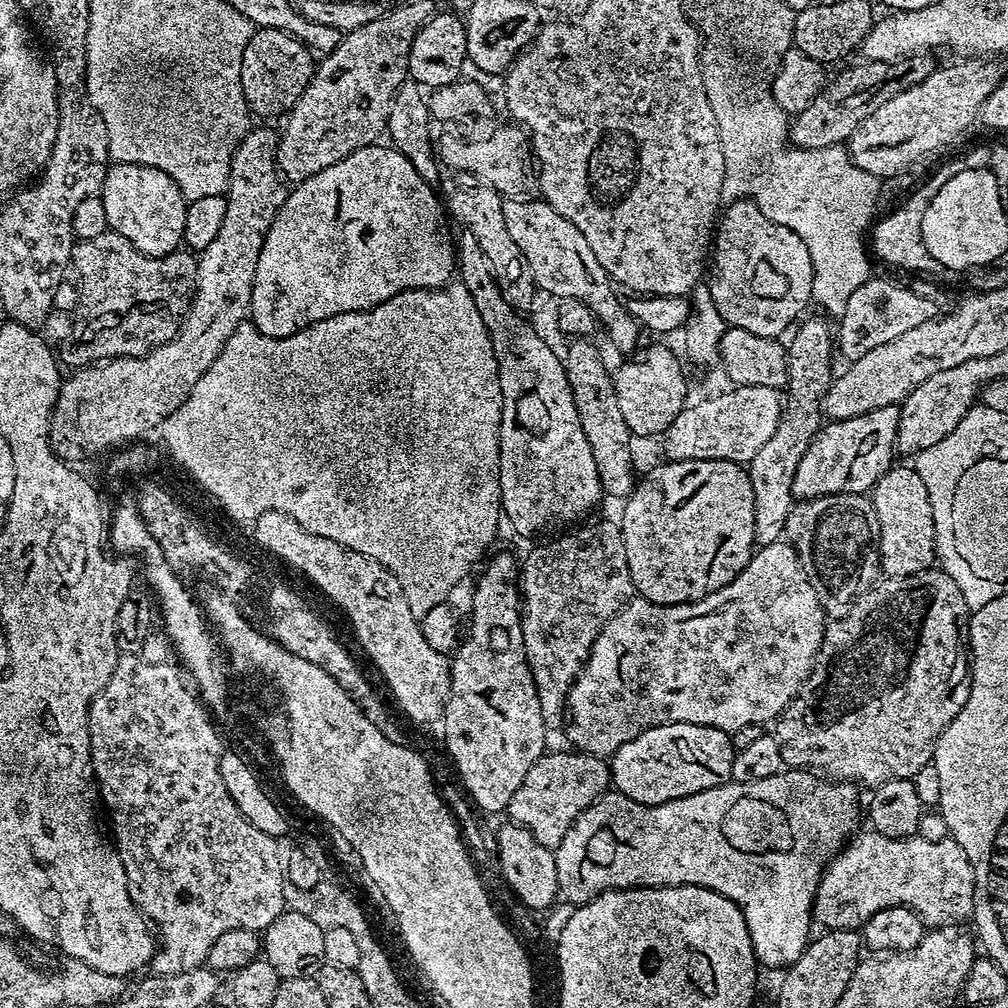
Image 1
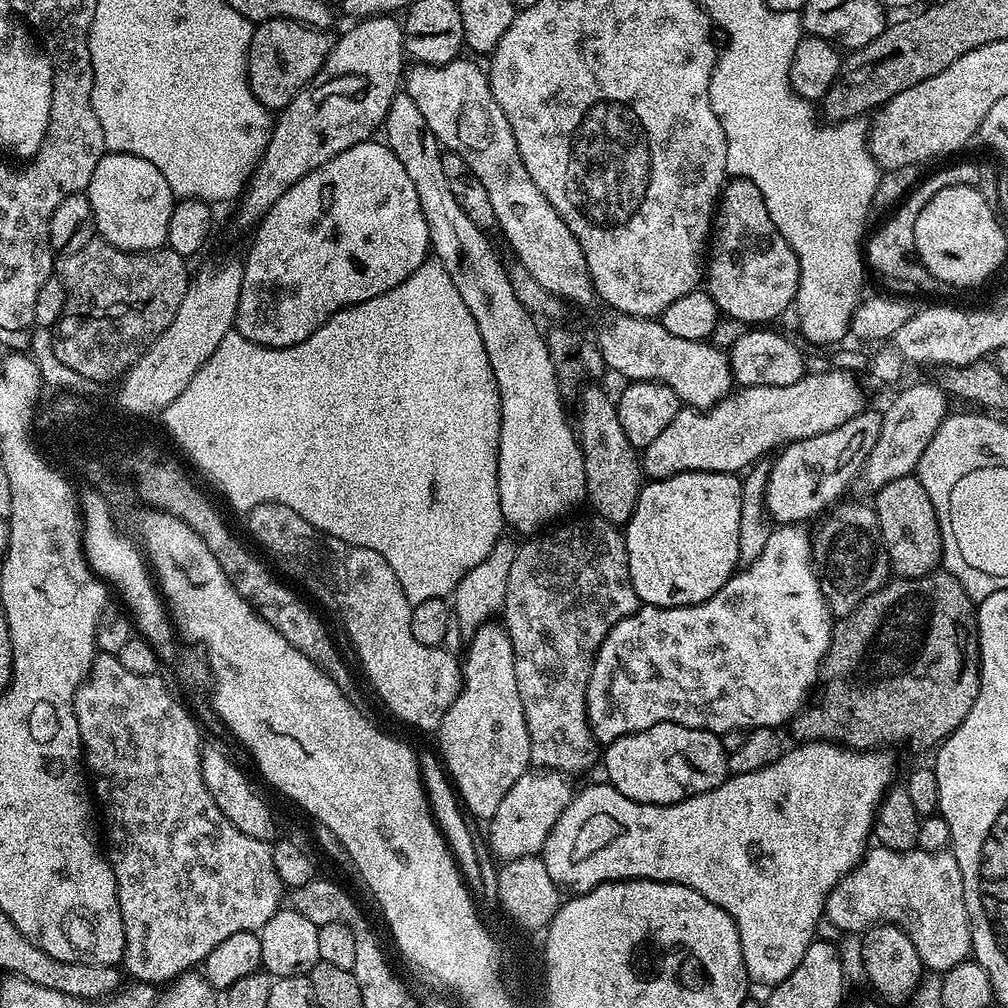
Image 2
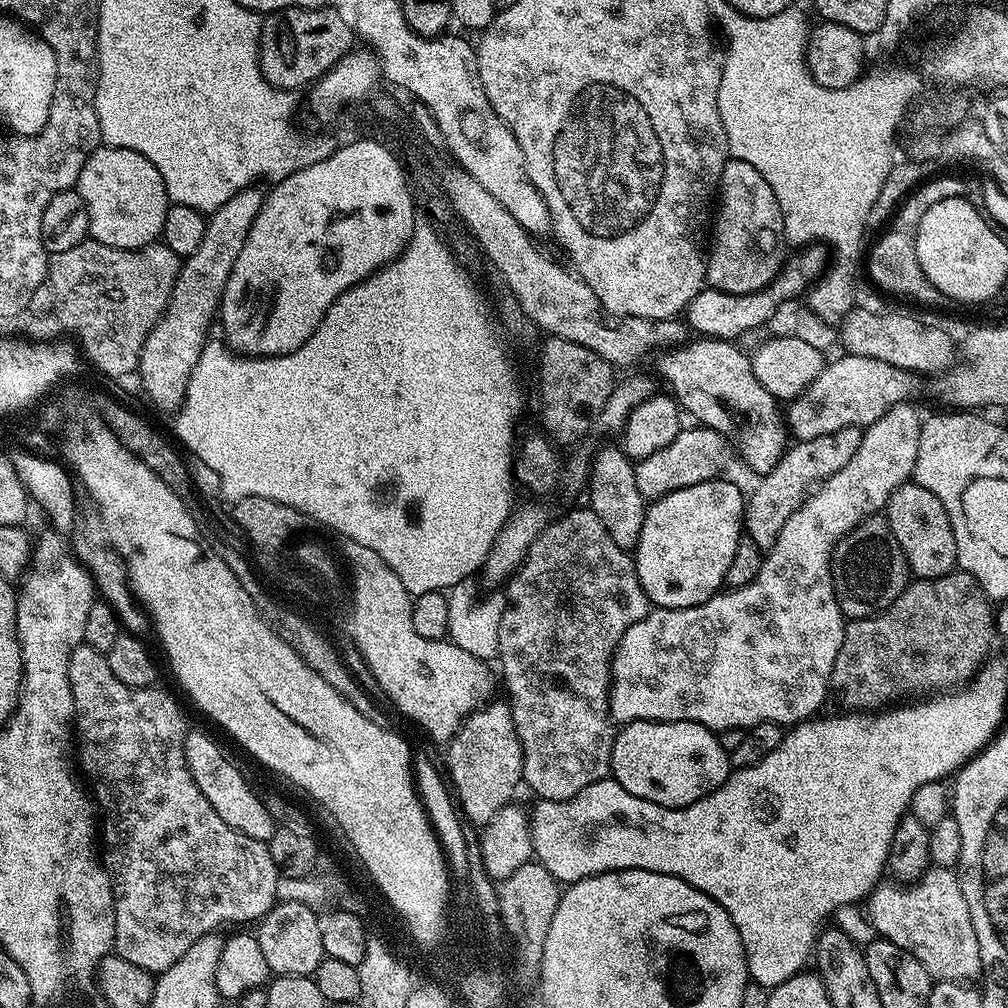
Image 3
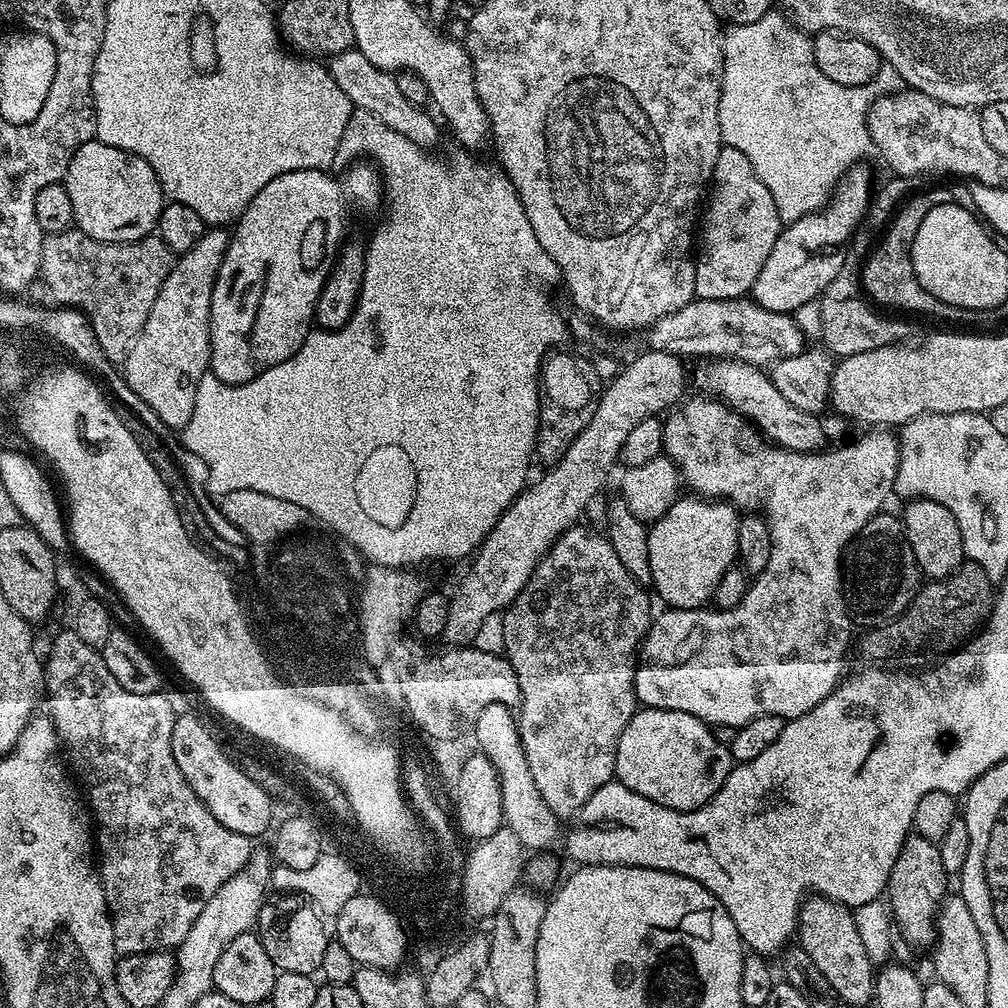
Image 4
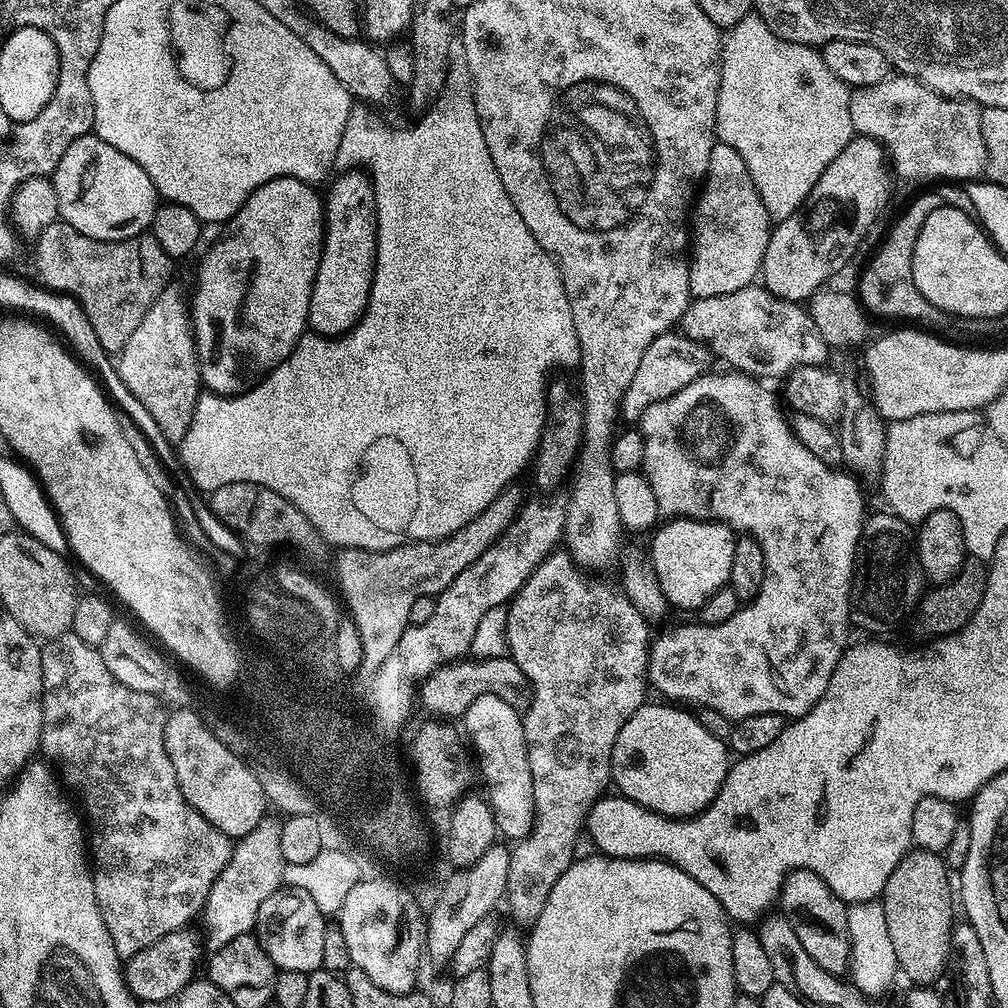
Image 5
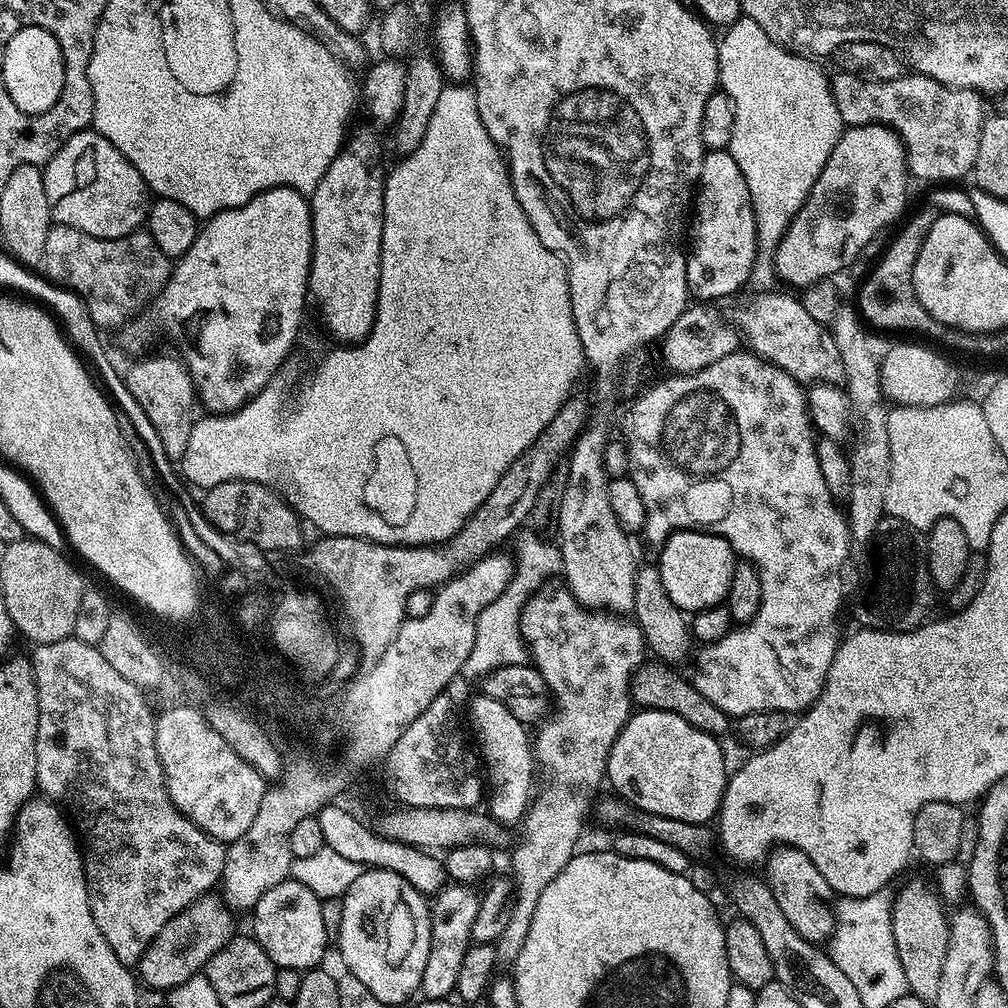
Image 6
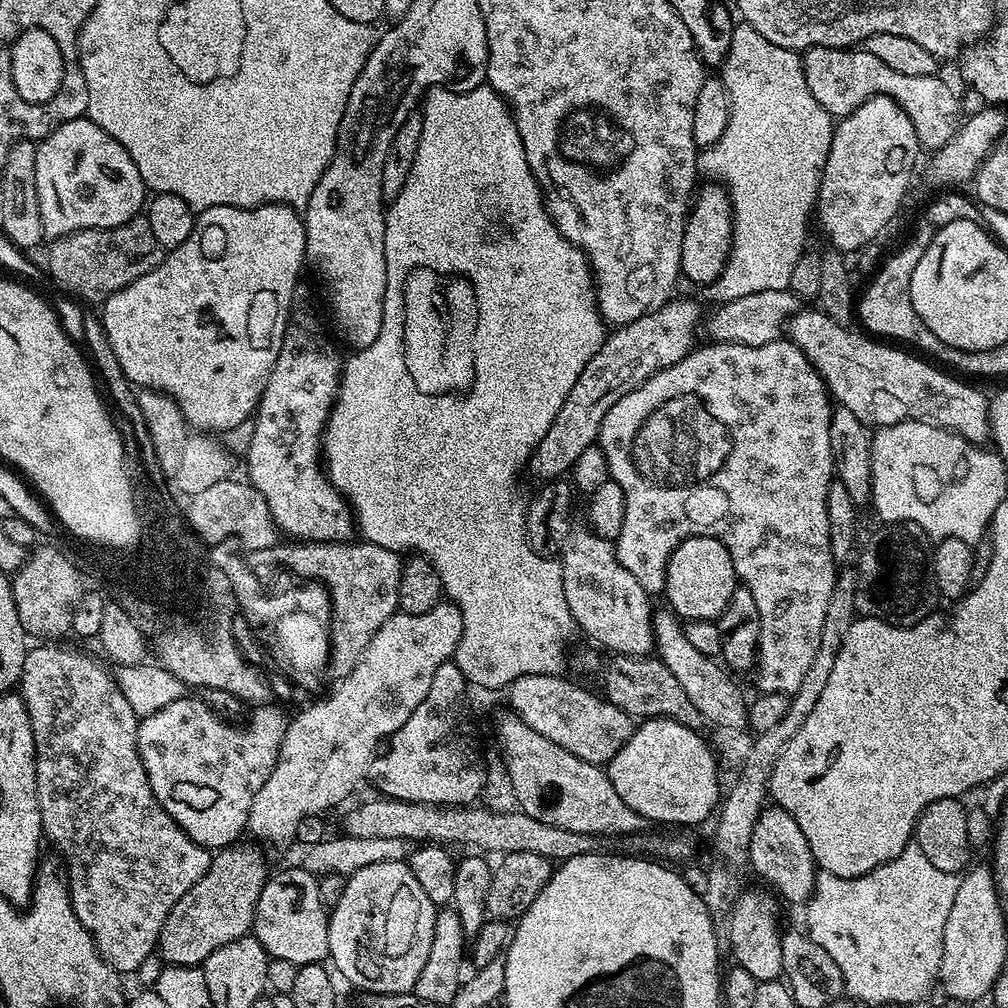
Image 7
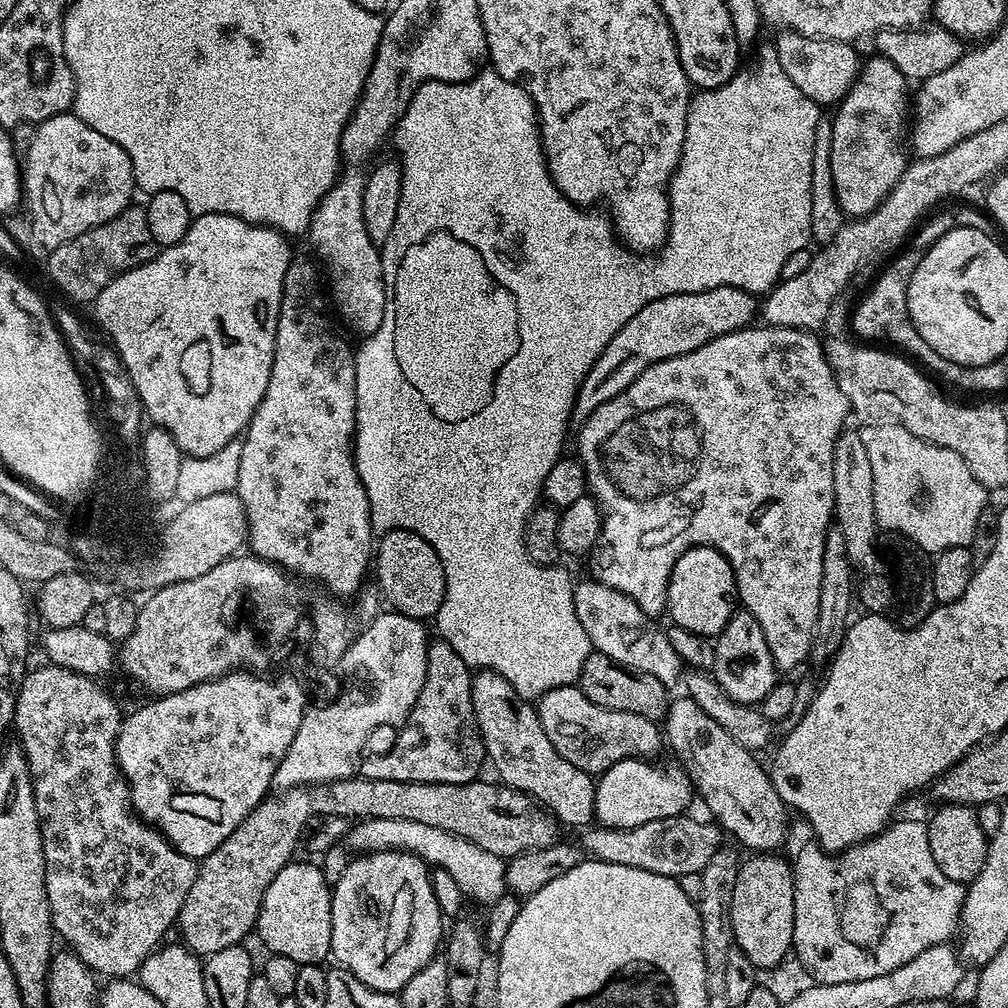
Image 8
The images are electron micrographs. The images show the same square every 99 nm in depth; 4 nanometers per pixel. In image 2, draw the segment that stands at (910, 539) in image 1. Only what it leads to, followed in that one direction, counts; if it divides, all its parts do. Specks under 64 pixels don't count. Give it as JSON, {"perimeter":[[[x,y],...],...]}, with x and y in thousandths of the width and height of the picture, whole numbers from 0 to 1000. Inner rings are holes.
{"perimeter":[[[908,471],[896,472],[872,484],[868,492],[869,513],[881,547],[884,566],[893,573],[919,571],[930,566],[935,556],[933,519],[927,498],[923,498],[923,490],[919,490],[919,482],[915,482]]]}

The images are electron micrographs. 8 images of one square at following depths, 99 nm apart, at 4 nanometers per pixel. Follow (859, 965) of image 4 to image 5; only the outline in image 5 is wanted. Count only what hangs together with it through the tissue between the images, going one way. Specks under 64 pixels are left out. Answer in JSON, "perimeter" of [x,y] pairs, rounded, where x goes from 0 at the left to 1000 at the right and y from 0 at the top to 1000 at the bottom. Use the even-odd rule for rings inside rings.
{"perimeter":[[[787,861],[778,871],[778,878],[774,881],[772,897],[775,897],[777,904],[781,906],[784,919],[788,919],[788,927],[792,927],[792,935],[796,935],[800,946],[804,946],[804,950],[808,950],[808,954],[812,954],[812,958],[815,958],[815,962],[819,962],[823,966],[836,969],[843,960],[843,949],[845,947],[845,939],[841,934],[841,903],[842,898],[836,893],[832,893],[823,883],[823,879],[819,879],[819,875],[812,867],[808,867],[802,861]]]}

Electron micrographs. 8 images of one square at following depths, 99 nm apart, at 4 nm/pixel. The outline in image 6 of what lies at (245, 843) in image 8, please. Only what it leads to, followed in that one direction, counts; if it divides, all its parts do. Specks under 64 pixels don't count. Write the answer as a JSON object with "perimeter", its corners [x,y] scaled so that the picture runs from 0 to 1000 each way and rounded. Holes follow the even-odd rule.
{"perimeter":[[[198,889],[188,899],[185,899],[185,903],[173,907],[173,911],[169,911],[161,923],[157,923],[137,957],[138,971],[146,979],[166,982],[185,974],[185,970],[199,967],[211,946],[220,942],[220,938],[224,938],[230,932],[235,924],[234,917],[230,914],[231,902],[215,889]]]}

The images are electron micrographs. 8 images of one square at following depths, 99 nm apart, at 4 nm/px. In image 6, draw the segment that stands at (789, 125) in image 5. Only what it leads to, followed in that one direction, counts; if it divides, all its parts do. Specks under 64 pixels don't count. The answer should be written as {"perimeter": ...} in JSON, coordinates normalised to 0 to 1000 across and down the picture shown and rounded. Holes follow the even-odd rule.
{"perimeter":[[[735,15],[733,20],[721,25],[722,32],[712,40],[714,53],[713,86],[726,99],[727,133],[723,139],[721,151],[732,161],[732,169],[736,169],[736,177],[740,177],[740,185],[744,188],[746,207],[750,217],[750,249],[755,263],[767,261],[770,246],[774,243],[776,218],[774,210],[788,212],[802,198],[804,188],[815,173],[834,131],[838,128],[835,117],[831,115],[831,105],[825,96],[822,76],[813,67],[809,59],[796,56],[792,52],[784,52],[774,44],[769,44],[762,37],[760,30],[748,22],[748,18]],[[798,87],[811,87],[817,103],[813,99],[798,99]]]}

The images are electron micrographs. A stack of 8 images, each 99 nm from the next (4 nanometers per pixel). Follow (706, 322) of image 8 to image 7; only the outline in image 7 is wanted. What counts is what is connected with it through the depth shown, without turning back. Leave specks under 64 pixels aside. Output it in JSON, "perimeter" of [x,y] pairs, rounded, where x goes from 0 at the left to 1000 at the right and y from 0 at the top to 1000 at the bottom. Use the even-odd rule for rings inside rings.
{"perimeter":[[[668,296],[653,308],[642,310],[624,321],[614,322],[604,328],[599,341],[581,359],[573,379],[562,391],[562,399],[558,399],[558,407],[550,411],[550,419],[546,419],[546,427],[534,438],[524,456],[523,467],[533,472],[533,477],[543,478],[566,469],[567,463],[577,454],[577,446],[595,436],[597,415],[601,415],[601,407],[613,399],[625,387],[629,387],[637,379],[641,379],[651,369],[661,367],[691,344],[690,328],[696,325],[696,310],[687,298]]]}

